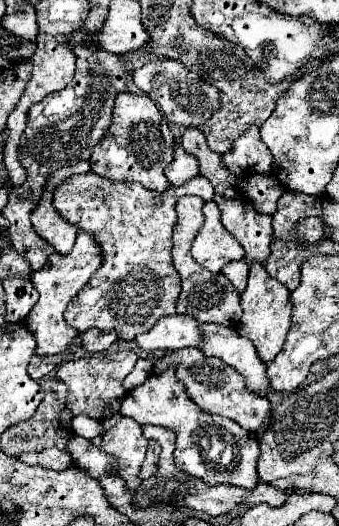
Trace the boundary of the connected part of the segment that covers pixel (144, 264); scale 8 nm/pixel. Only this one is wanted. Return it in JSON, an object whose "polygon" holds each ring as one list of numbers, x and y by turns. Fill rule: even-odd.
{"polygon":[[87,172,75,176,73,180,69,178,63,186,57,188,55,194,57,212,71,224,93,234,103,252,103,266,87,282,87,286,83,286,83,290,65,310,65,320,75,330,79,330,81,334,87,332,89,328,97,328,101,332,113,330,117,332,119,340,131,342,135,340,135,336,149,332,149,322,175,314,177,296,179,296,179,274,171,264,171,234,177,222,175,204,181,196,201,196,207,202,213,200,213,186,203,176,197,176,183,186,169,186,165,192,151,192,135,182,113,182,93,172]]}

